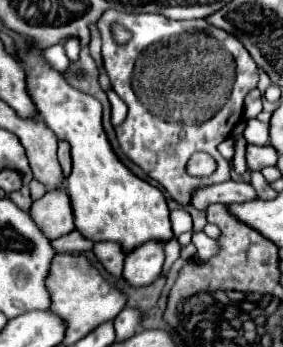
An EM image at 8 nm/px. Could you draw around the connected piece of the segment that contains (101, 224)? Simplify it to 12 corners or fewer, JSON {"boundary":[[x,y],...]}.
{"boundary":[[37,53],[45,125],[71,143],[75,229],[125,253],[173,239],[165,195],[135,177],[101,103]]}

